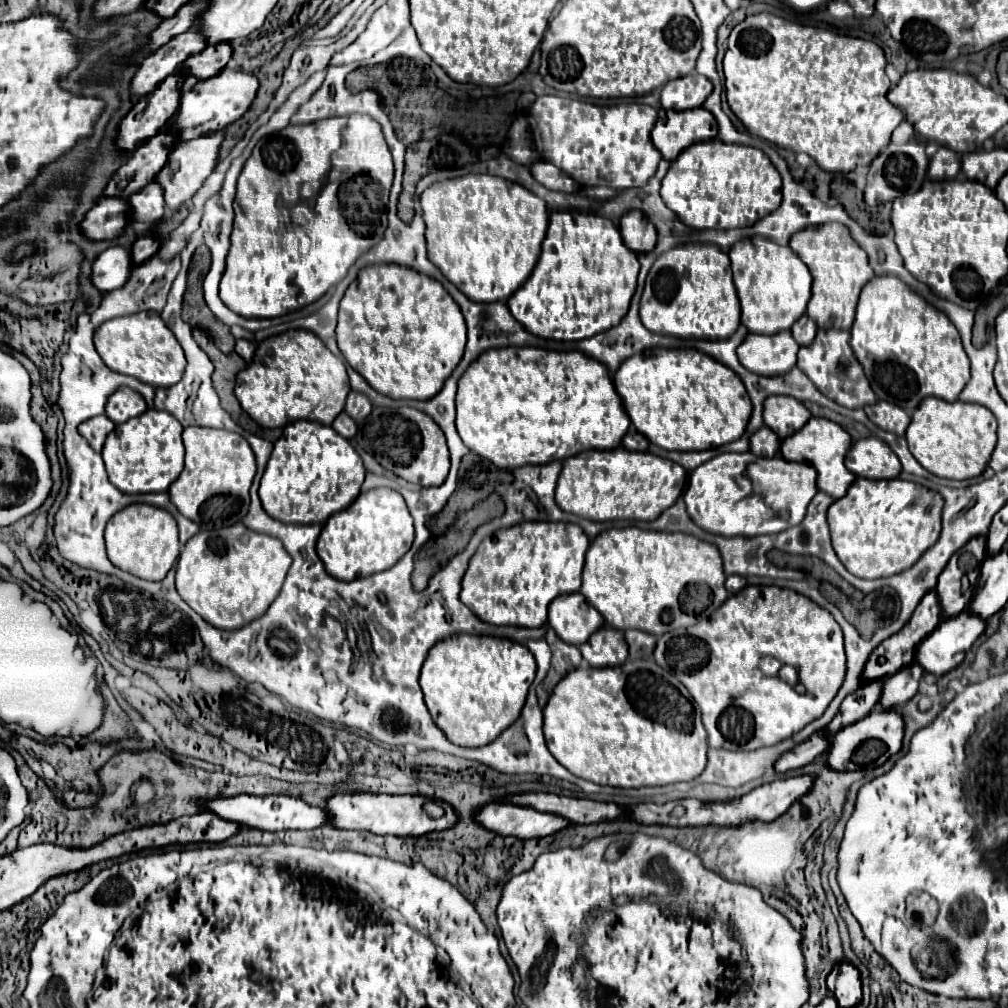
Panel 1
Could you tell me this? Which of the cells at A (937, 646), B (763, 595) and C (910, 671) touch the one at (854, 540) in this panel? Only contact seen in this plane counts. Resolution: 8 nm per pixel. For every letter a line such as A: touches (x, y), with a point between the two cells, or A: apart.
A: apart
B: apart
C: apart

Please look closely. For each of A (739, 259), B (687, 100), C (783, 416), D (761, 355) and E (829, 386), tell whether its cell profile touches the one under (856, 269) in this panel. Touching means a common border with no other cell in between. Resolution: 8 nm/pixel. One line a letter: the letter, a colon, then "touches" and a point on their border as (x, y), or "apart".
A: touches (809, 272)
B: apart
C: apart
D: apart
E: touches (835, 328)

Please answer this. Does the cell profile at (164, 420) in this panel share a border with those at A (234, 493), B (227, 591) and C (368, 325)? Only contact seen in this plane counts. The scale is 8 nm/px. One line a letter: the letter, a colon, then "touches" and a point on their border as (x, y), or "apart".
A: touches (184, 460)
B: apart
C: apart

